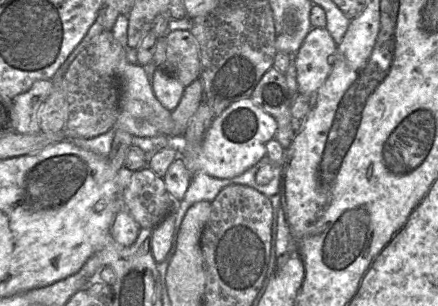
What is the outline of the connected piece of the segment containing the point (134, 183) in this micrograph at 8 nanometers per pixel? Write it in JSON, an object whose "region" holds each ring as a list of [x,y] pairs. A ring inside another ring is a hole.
{"region":[[[150,167],[135,171],[123,194],[123,207],[140,228],[154,229],[176,209],[163,178]]]}

